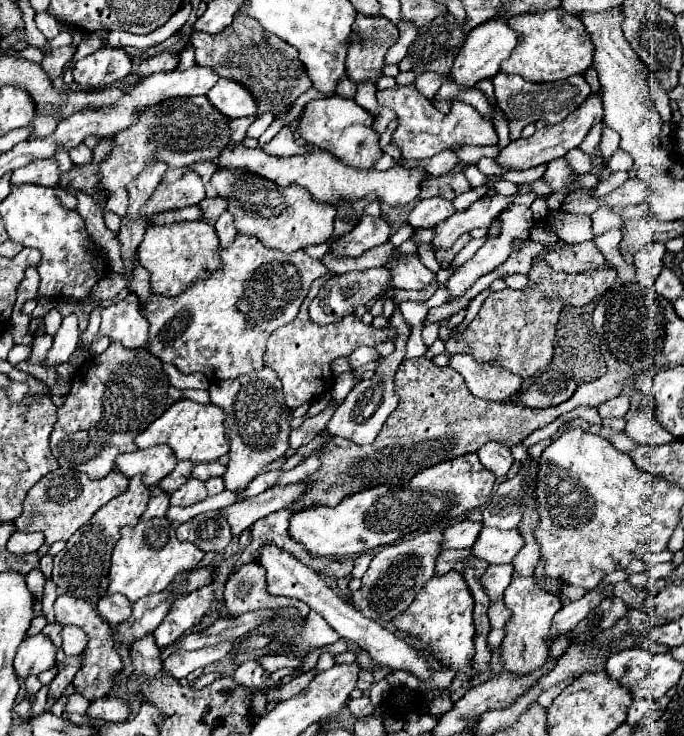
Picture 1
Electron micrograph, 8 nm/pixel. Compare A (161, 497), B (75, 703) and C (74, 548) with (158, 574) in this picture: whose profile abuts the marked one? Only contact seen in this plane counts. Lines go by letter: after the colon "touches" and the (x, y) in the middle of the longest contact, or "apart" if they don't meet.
A: touches (153, 517)
B: apart
C: touches (112, 552)

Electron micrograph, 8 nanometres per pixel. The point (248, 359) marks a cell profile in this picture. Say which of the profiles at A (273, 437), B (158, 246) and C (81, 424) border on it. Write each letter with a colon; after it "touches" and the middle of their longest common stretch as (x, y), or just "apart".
A: touches (238, 375)
B: touches (194, 281)
C: touches (155, 355)

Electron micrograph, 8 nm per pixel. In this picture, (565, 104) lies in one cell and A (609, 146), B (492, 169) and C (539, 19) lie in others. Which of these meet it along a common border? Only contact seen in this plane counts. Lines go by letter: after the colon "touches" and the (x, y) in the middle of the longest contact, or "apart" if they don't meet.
A: apart
B: apart
C: touches (536, 81)

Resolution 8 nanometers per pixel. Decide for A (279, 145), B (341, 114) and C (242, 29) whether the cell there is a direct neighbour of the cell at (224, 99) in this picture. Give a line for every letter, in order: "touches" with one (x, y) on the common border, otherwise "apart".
A: apart
B: apart
C: touches (245, 89)

